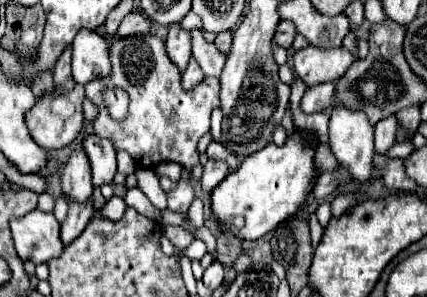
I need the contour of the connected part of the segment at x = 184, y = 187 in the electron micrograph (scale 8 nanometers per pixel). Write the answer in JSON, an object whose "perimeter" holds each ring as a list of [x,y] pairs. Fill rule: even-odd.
{"perimeter":[[[182,169],[182,179],[168,193],[168,209],[174,213],[186,213],[190,203],[194,201],[194,189],[188,183],[188,177],[190,177],[190,173],[184,173],[184,169]]]}

